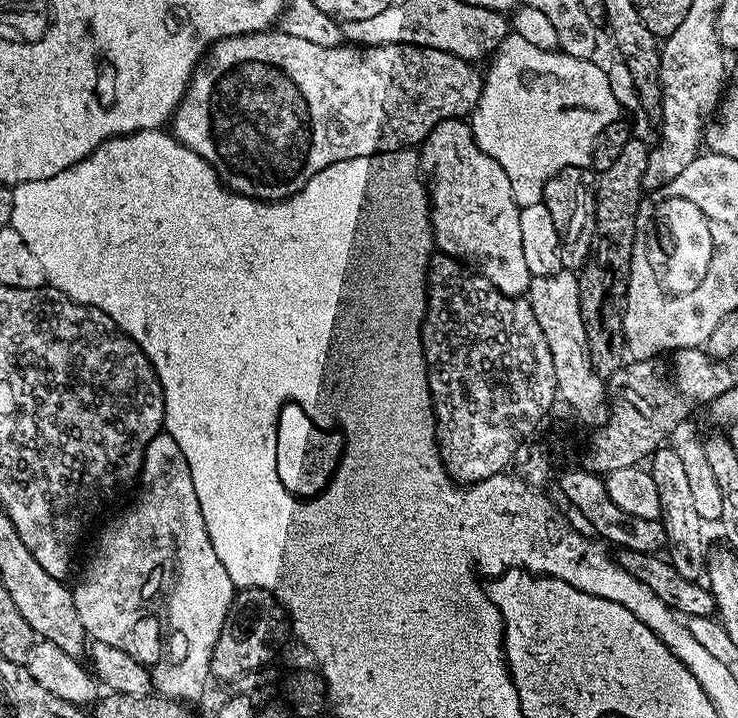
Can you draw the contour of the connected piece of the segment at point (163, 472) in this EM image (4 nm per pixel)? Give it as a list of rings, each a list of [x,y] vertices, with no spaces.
[[[161,434],[153,438],[150,442],[150,446],[146,446],[146,454],[144,455],[144,461],[140,467],[140,474],[138,477],[138,489],[140,493],[136,496],[136,501],[121,514],[117,520],[112,520],[104,529],[100,532],[100,541],[96,544],[96,549],[92,552],[92,557],[88,560],[88,565],[84,568],[84,581],[80,585],[75,585],[72,588],[72,597],[74,598],[74,606],[78,610],[78,618],[82,618],[82,626],[85,633],[92,640],[98,642],[106,642],[106,646],[118,646],[118,650],[126,650],[126,654],[130,654],[130,658],[134,658],[139,664],[144,665],[149,672],[152,673],[152,687],[161,696],[169,696],[171,700],[179,700],[181,702],[193,702],[204,692],[204,683],[210,680],[210,658],[212,657],[212,651],[214,650],[214,642],[218,642],[218,634],[222,630],[222,622],[226,622],[226,614],[230,610],[230,602],[234,595],[234,585],[230,574],[226,574],[226,566],[222,566],[222,562],[218,562],[218,554],[214,554],[214,546],[210,542],[210,534],[206,534],[206,522],[202,518],[202,506],[198,506],[198,494],[194,494],[194,478],[190,478],[190,466],[186,462],[186,454],[182,454],[182,446],[178,446],[178,442],[174,442],[174,438],[167,434]]]

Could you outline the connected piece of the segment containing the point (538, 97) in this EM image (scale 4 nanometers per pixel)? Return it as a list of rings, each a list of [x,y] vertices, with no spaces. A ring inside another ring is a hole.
[[[510,34],[494,53],[486,72],[486,83],[480,89],[479,105],[470,113],[470,127],[480,148],[494,162],[506,169],[510,190],[521,208],[544,198],[547,180],[569,166],[587,169],[588,151],[596,144],[603,128],[608,128],[620,116],[620,100],[608,81],[608,76],[596,65],[595,59],[575,60],[559,50],[547,52],[530,46],[526,38]]]

